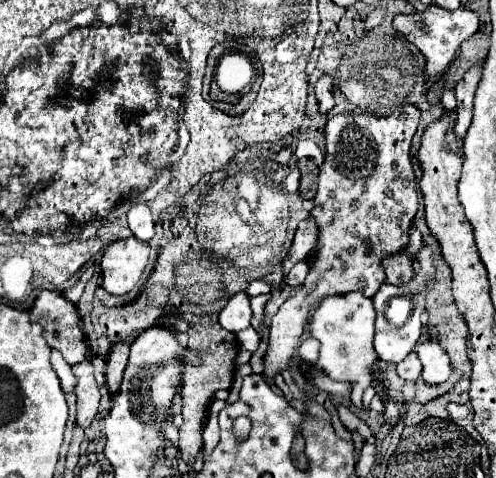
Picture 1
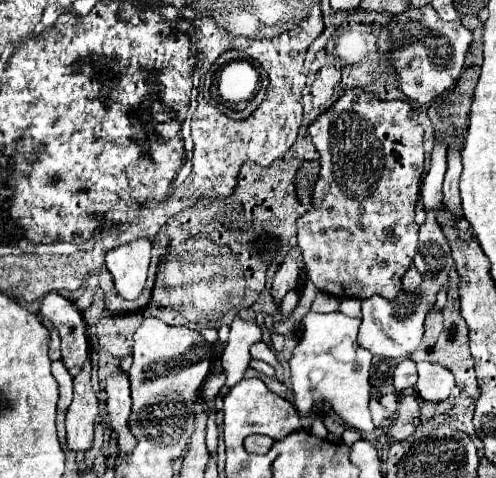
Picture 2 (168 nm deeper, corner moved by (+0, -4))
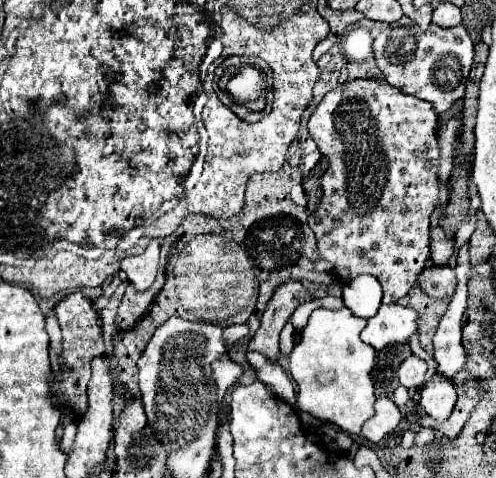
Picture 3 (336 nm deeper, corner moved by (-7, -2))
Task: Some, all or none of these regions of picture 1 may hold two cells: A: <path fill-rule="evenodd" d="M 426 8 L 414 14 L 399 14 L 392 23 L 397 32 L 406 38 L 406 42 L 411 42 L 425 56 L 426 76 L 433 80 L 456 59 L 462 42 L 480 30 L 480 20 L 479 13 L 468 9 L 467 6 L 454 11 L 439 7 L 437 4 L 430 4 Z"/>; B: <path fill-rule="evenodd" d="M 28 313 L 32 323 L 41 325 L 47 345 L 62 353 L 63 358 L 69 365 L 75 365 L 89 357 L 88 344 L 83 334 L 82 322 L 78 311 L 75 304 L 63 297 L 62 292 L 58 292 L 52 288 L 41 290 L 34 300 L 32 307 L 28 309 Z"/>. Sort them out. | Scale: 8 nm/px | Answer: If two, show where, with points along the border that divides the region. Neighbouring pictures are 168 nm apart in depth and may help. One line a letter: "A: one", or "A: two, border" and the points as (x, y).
A: one
B: one

